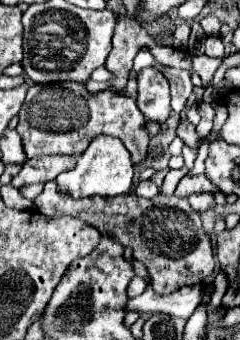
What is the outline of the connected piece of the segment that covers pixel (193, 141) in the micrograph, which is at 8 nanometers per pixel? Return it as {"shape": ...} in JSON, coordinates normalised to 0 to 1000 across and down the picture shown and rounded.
{"shape":[[[783,347],[775,353],[750,353],[750,365],[742,365],[742,376],[733,376],[733,394],[775,418],[775,429],[792,429],[792,435],[808,435],[817,424],[825,424],[825,394],[817,394],[817,376],[808,376],[808,365],[792,365],[783,359]]]}

